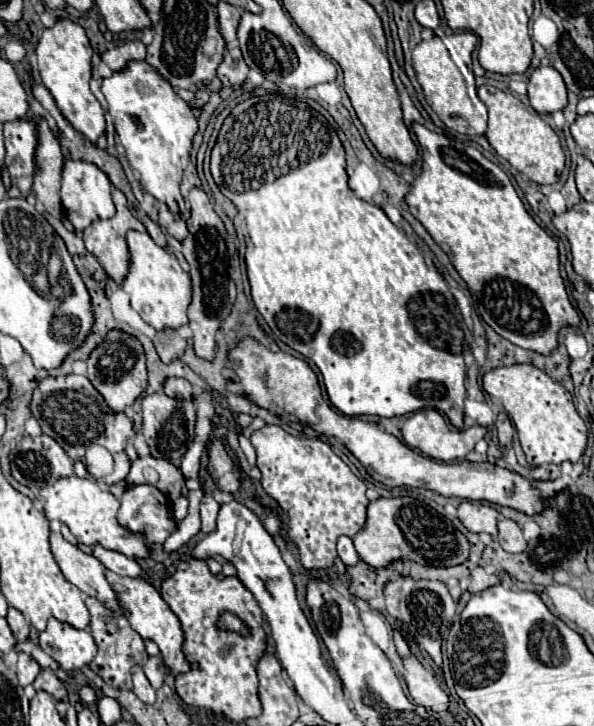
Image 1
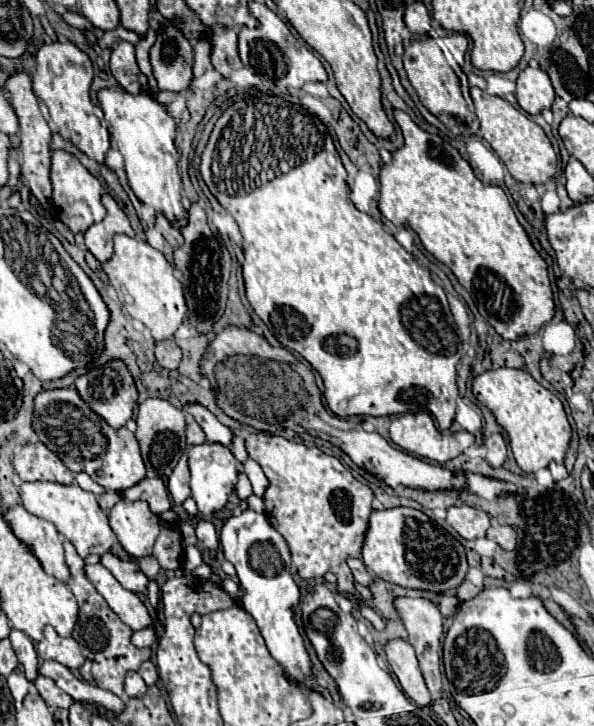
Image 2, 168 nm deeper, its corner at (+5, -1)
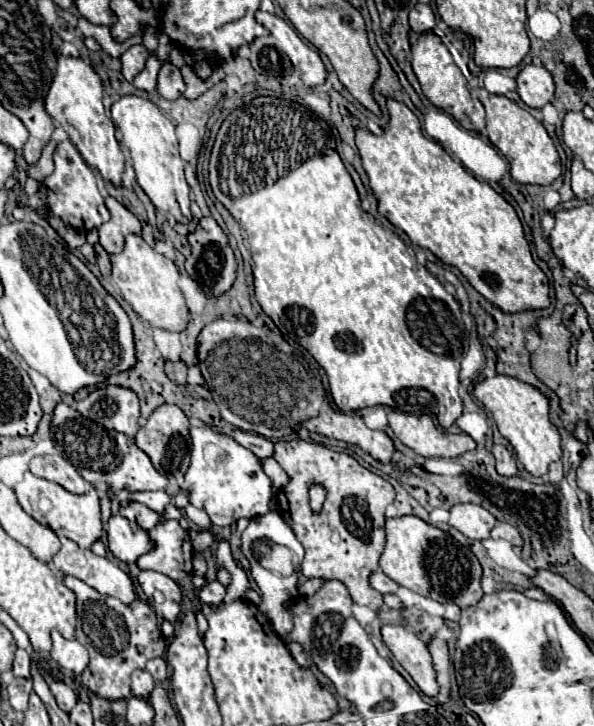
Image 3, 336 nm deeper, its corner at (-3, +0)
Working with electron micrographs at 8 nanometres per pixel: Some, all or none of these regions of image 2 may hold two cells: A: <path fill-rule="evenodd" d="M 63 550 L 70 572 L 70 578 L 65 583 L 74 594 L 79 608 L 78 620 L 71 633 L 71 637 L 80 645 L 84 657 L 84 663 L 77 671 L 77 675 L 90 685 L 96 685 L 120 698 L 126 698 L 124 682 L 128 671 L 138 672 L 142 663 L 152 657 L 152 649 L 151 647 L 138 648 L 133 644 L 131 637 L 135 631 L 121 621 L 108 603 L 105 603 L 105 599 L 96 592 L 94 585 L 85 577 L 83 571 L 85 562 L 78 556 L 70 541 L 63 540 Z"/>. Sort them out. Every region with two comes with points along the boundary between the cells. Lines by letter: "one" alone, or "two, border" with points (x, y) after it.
A: one

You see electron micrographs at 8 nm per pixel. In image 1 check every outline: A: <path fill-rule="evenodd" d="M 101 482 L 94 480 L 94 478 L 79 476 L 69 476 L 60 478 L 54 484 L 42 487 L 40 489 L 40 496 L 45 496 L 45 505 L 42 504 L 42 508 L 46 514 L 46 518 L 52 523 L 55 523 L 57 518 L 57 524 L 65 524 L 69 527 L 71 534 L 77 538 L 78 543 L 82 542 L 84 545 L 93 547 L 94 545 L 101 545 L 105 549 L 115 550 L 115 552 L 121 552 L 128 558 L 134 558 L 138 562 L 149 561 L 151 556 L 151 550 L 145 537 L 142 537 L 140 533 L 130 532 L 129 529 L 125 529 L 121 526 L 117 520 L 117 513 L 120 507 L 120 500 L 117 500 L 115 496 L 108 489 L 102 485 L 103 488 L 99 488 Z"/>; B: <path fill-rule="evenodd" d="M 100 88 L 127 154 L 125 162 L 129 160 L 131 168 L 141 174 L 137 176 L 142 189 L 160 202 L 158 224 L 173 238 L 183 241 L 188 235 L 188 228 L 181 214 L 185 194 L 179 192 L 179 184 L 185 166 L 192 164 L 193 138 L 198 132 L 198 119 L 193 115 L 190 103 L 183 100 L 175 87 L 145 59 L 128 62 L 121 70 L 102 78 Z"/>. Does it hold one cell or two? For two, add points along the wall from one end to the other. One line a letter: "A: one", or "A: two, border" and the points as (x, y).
A: one
B: two, border (160, 203), (163, 202), (174, 215), (182, 216)

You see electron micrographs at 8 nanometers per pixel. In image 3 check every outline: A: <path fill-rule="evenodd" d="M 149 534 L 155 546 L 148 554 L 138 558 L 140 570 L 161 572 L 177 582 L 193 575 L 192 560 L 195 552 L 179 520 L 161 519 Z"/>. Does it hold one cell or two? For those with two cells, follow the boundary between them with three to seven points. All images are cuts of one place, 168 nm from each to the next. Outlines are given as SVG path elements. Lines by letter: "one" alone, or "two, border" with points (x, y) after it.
A: one

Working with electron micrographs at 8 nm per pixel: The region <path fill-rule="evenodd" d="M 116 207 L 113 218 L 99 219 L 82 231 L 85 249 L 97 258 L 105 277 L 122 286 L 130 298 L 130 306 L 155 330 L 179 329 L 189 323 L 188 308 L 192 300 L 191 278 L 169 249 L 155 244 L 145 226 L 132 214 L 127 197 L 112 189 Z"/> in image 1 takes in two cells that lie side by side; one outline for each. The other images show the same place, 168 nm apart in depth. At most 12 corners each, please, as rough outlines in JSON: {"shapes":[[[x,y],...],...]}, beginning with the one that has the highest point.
{"shapes":[[[112,189],[113,218],[82,231],[105,277],[121,286],[130,266],[128,230],[146,232],[127,197]],[[128,230],[130,306],[155,330],[189,323],[191,278]]]}

